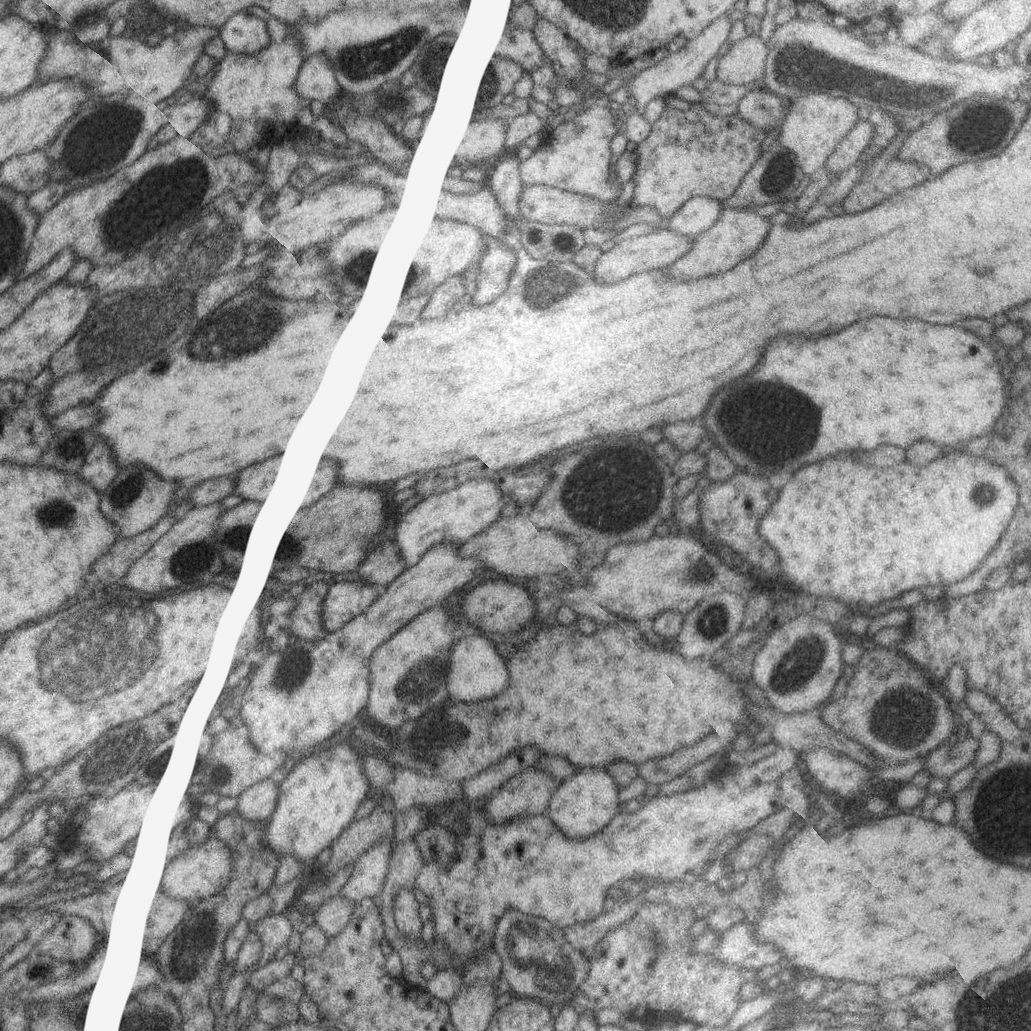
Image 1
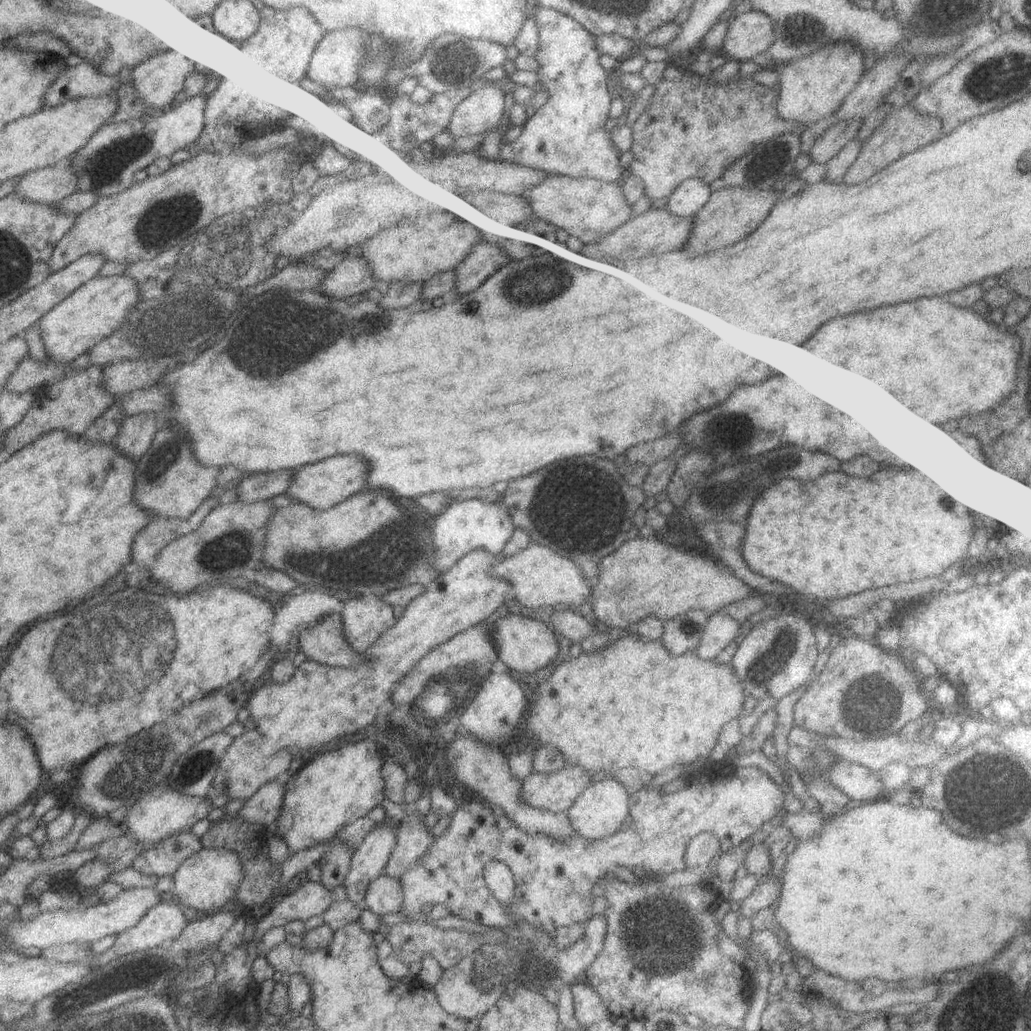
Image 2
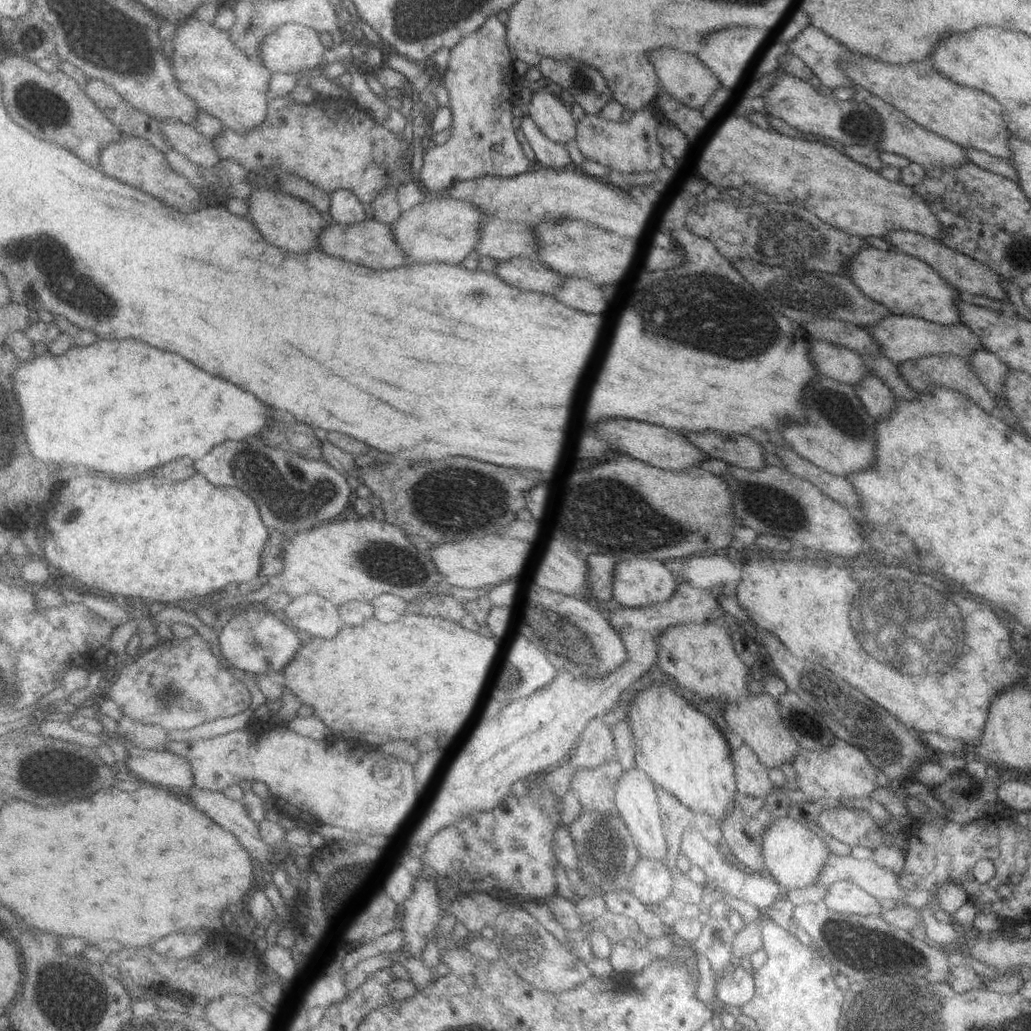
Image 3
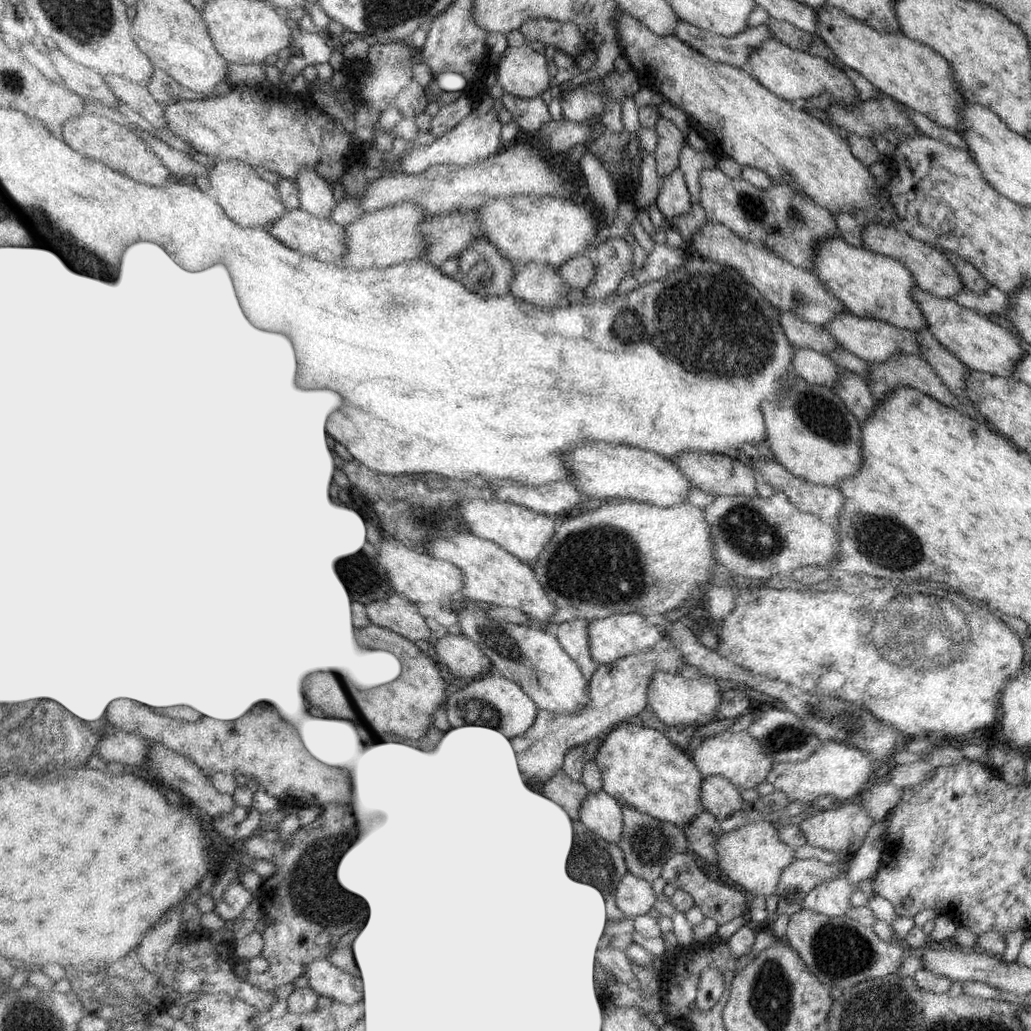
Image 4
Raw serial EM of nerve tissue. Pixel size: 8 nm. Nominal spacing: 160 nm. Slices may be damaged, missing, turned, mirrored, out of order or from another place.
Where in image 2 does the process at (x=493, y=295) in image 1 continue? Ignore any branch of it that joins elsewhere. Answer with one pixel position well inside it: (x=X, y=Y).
(x=482, y=260)

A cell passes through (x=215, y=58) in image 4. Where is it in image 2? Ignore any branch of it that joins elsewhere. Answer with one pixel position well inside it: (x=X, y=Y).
(x=811, y=86)

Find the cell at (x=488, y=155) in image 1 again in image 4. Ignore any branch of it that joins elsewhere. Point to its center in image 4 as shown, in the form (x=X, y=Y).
(x=519, y=70)

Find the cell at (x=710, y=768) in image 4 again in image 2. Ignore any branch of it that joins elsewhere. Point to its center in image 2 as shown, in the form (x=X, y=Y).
(x=243, y=770)

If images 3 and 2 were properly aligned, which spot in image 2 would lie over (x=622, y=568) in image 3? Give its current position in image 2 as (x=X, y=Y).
(x=399, y=605)

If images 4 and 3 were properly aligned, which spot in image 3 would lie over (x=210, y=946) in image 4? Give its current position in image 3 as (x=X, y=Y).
(x=236, y=947)

